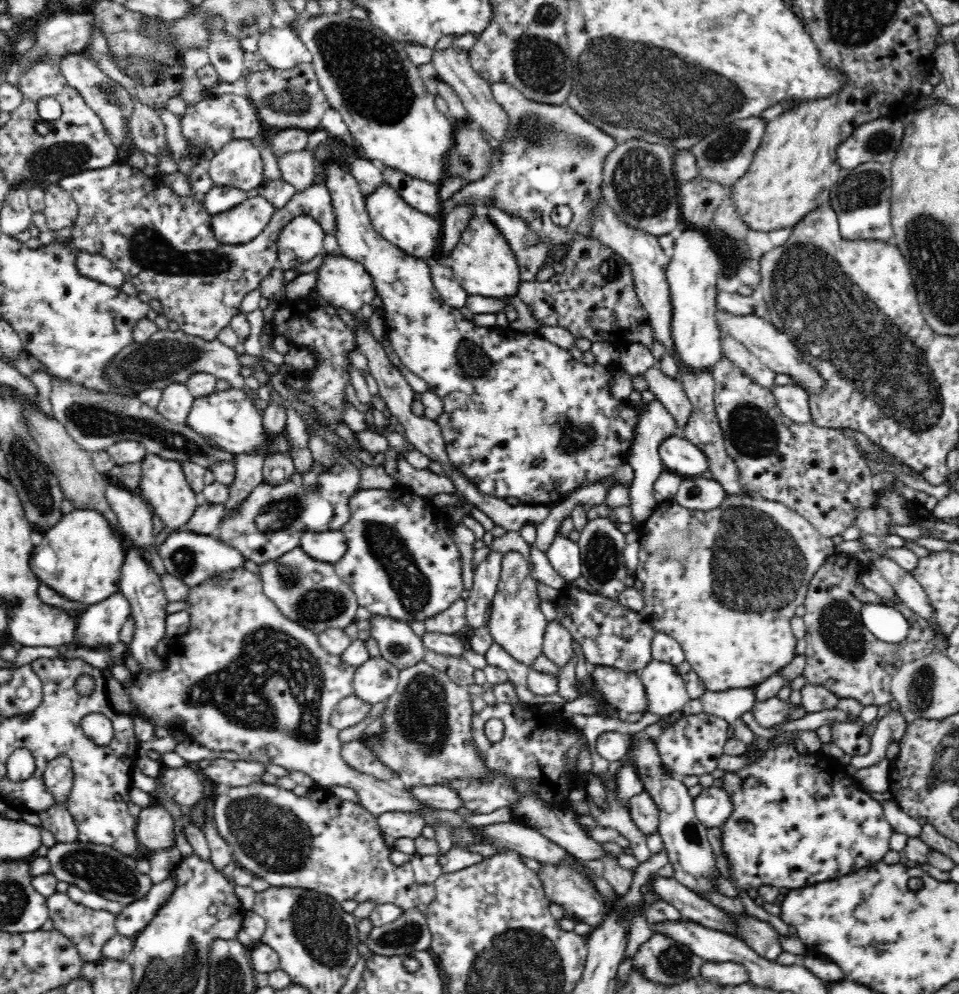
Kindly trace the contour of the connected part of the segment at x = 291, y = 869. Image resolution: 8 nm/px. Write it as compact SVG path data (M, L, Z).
M260 780L248 786L222 789L213 805L218 835L229 844L236 865L251 870L271 886L316 890L340 903L371 900L375 905L392 903L404 911L416 909L419 886L412 865L392 863L392 847L386 845L377 817L361 803L339 799L323 787L311 788L305 795L297 796L290 790Z

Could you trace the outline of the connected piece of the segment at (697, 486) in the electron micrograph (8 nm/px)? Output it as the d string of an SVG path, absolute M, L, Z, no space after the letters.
M694 477L686 478L674 496L674 502L690 510L707 511L718 508L727 492L716 480Z

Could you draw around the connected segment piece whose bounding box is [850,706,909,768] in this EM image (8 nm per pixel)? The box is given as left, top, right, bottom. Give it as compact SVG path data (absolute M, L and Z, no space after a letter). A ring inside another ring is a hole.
M895 706L893 711L880 718L876 731L871 736L870 752L864 756L852 757L850 765L857 768L868 768L881 762L886 758L886 751L890 744L899 743L908 730L908 726L902 711Z

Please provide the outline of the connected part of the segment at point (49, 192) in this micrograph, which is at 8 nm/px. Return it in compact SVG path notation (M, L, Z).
M59 184L46 186L44 189L43 214L46 217L48 228L56 232L62 228L73 227L74 221L78 218L78 206L71 194Z

